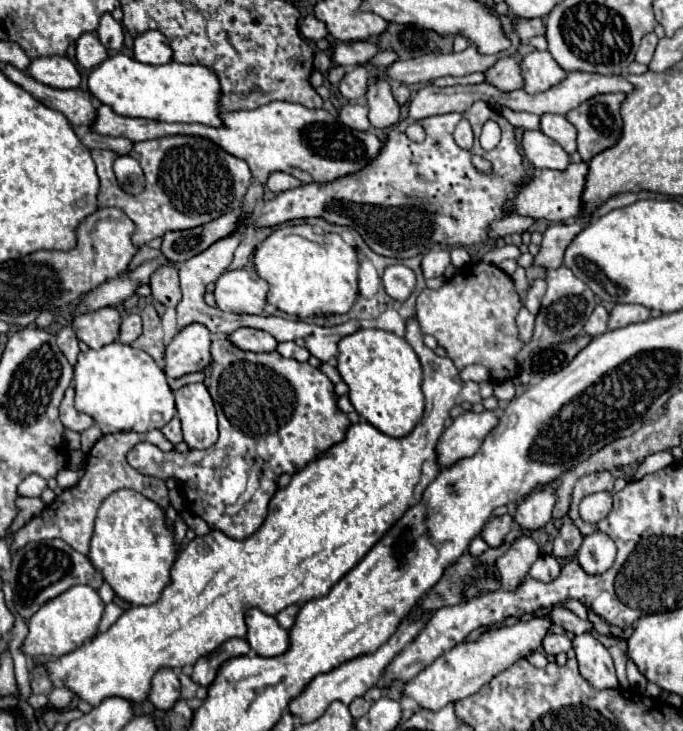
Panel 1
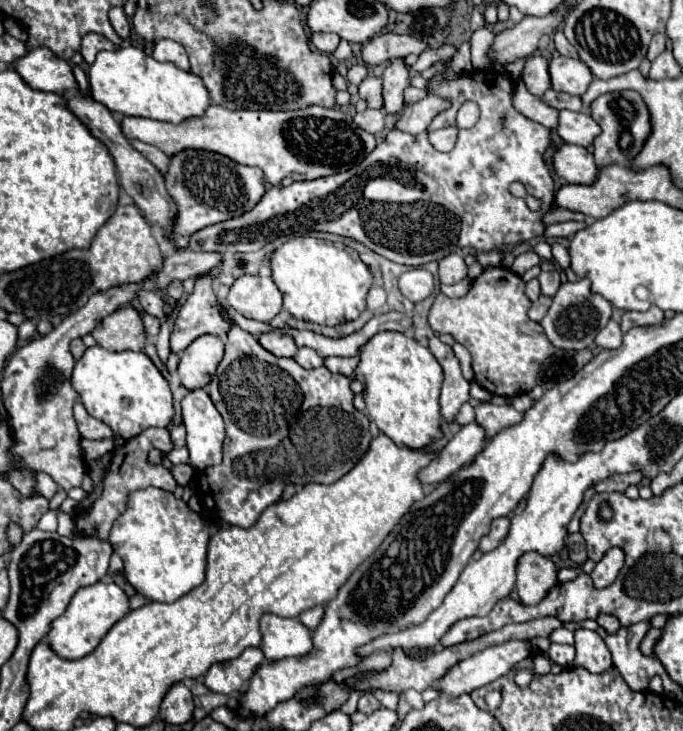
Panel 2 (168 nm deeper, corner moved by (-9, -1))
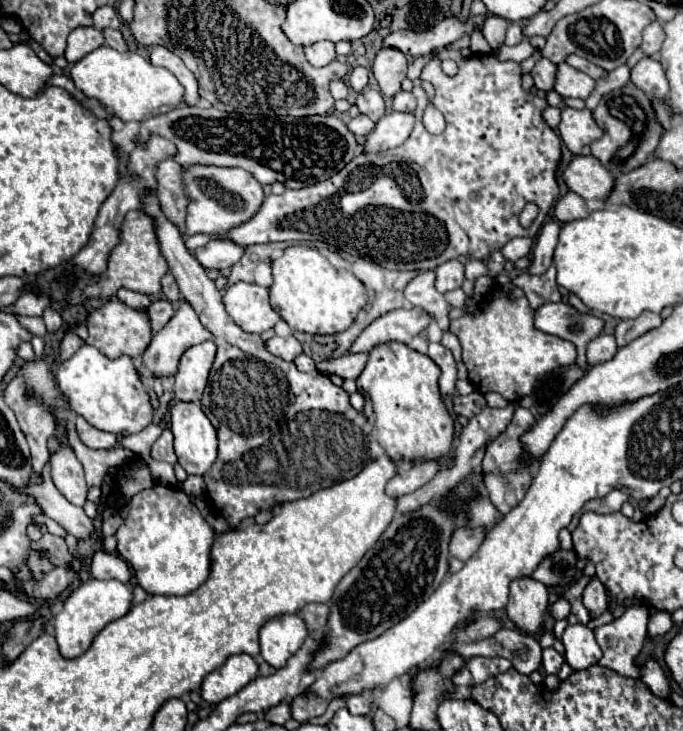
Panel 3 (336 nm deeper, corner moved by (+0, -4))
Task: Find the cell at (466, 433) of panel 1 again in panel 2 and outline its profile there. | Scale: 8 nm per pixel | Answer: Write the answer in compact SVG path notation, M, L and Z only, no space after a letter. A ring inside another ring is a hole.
M477 421L461 427L459 433L441 449L437 459L433 459L429 467L425 467L419 473L421 483L445 481L455 471L469 465L475 459L475 455L485 447L485 443L487 443L487 433Z

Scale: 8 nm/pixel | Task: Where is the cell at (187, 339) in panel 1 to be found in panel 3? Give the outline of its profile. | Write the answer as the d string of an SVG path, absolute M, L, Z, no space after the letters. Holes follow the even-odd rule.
M212 340L188 348L180 360L178 374L174 376L174 396L182 402L200 402L208 384L208 374L216 356L216 344Z

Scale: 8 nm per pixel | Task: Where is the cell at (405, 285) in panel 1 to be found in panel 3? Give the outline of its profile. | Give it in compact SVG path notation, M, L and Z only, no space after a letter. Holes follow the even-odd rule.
M432 270L418 274L418 276L406 286L404 296L406 296L406 300L408 300L412 306L430 312L430 314L436 318L440 330L446 332L448 326L450 326L450 320L448 320L448 302L446 302L444 296L436 290L434 278L436 278L436 274L434 274Z

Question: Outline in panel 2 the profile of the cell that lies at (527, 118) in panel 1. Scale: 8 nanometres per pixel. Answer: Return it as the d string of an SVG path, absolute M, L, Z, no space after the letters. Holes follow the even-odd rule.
M517 75L513 77L513 87L515 87L513 107L515 107L519 113L523 113L523 115L525 115L527 119L531 119L531 121L541 123L541 125L547 127L547 129L555 129L555 127L557 127L557 115L559 115L557 109L549 109L539 97L531 95L531 93L525 89L523 81L521 81Z

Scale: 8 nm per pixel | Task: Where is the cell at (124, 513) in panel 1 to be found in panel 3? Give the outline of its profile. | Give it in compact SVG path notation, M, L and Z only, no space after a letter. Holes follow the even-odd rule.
M152 486L132 498L132 508L116 532L118 554L134 568L138 584L150 594L184 596L210 576L210 550L216 532L180 488Z

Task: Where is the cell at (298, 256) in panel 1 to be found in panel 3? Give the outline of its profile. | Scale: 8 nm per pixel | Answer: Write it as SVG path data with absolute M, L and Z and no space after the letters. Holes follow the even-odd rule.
M290 246L272 262L274 284L270 288L272 308L298 332L338 334L350 328L356 314L366 306L366 288L350 268L332 266L316 248Z

